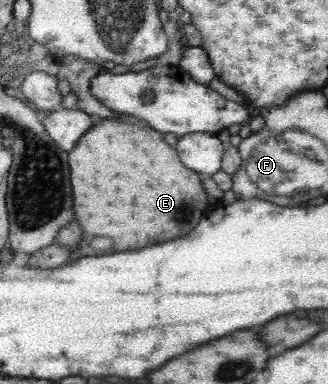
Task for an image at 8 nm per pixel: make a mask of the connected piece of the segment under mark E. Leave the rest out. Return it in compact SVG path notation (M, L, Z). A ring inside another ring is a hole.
M126 117L124 120L96 121L80 138L80 146L68 152L72 154L72 198L76 198L72 210L76 210L76 220L84 230L84 240L68 254L68 263L80 257L94 256L94 248L106 248L106 252L136 250L180 238L198 224L208 206L200 178L180 164L174 148L162 140L162 134L141 122Z

